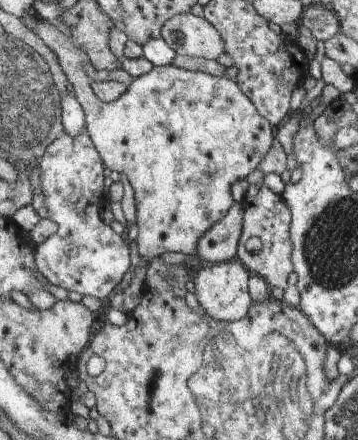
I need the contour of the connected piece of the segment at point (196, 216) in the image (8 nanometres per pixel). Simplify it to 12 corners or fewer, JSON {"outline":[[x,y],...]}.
{"outline":[[33,31],[133,186],[136,256],[197,255],[271,123],[224,76],[154,66],[106,103]]}

